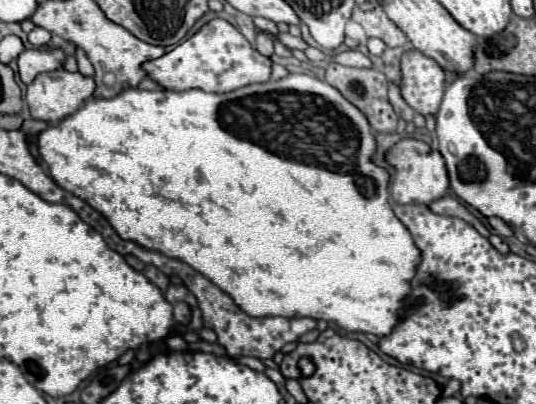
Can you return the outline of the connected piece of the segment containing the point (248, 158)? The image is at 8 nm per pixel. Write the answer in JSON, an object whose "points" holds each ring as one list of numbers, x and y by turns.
{"points":[[290,73,278,81,254,83,222,95,204,93,200,89,126,89,112,99,92,97,76,113,38,133,40,157,48,165,50,177,62,189,84,199,92,209,102,213,124,241,134,241,144,249,184,261,202,273,216,287,228,293,250,317,312,317,337,325,346,333,366,331,384,337,394,329,400,319,400,311,404,311,402,299,408,295,408,281,416,273,420,251,416,249,408,229,392,213,388,203,388,173,370,161,374,149,374,133,364,113,360,113,360,109,356,109,336,87,306,73]]}

